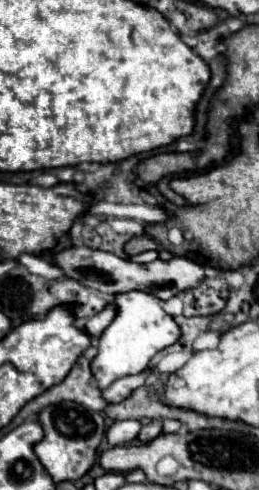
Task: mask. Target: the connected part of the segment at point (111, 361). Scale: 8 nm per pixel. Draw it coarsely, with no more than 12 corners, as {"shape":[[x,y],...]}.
{"shape":[[116,295],[90,371],[98,389],[142,373],[182,337],[156,295]]}

